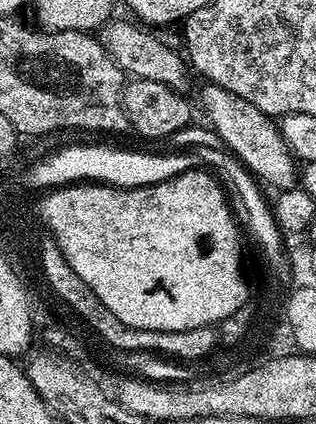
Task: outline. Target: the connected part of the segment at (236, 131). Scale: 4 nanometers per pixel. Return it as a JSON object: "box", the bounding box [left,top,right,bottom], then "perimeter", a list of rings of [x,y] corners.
{"box":[200,83,298,190],"perimeter":[[[211,83],[201,84],[200,105],[208,116],[214,132],[220,136],[219,144],[252,174],[257,182],[273,185],[273,190],[293,188],[298,181],[298,161],[282,139],[279,124],[268,114],[258,111],[254,103],[246,103],[242,95],[226,91]]]}

